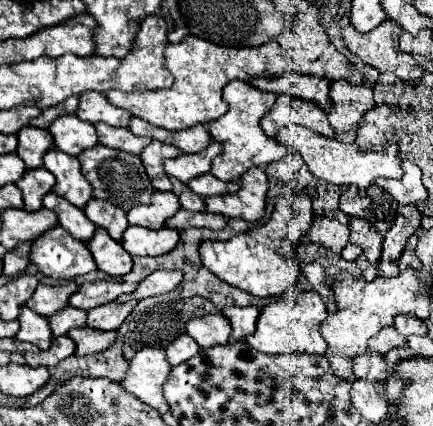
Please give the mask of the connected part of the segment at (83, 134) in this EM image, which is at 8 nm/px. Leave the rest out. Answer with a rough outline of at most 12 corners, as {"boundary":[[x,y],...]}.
{"boundary":[[77,115],[49,127],[55,147],[73,157],[99,145],[95,127]]}

